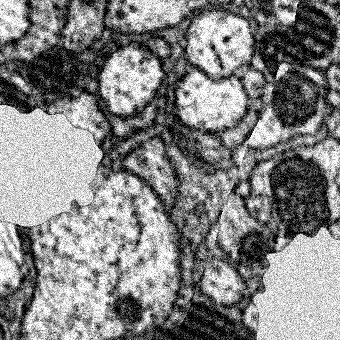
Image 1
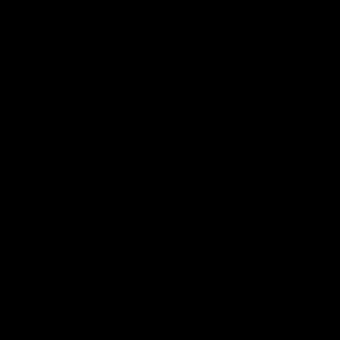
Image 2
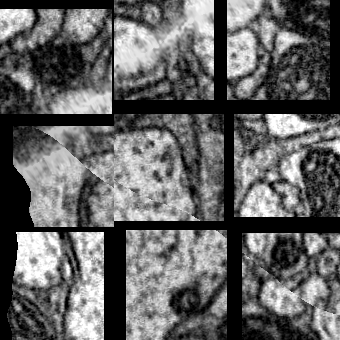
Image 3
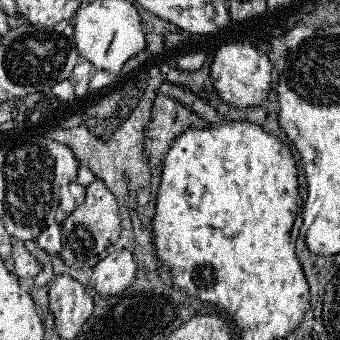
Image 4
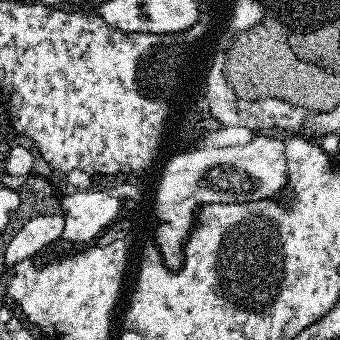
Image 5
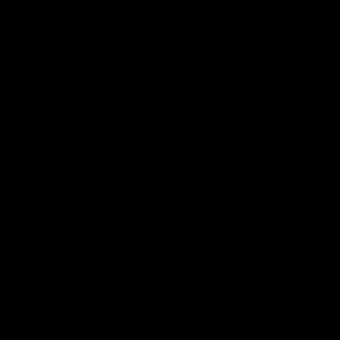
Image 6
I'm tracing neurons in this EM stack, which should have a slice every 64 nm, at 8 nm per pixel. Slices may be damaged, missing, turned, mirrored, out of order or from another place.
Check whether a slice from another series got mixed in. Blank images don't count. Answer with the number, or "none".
5

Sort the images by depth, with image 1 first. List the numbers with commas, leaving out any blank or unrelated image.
1, 4, 3

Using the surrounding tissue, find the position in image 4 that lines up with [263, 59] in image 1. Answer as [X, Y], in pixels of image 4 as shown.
[69, 56]

